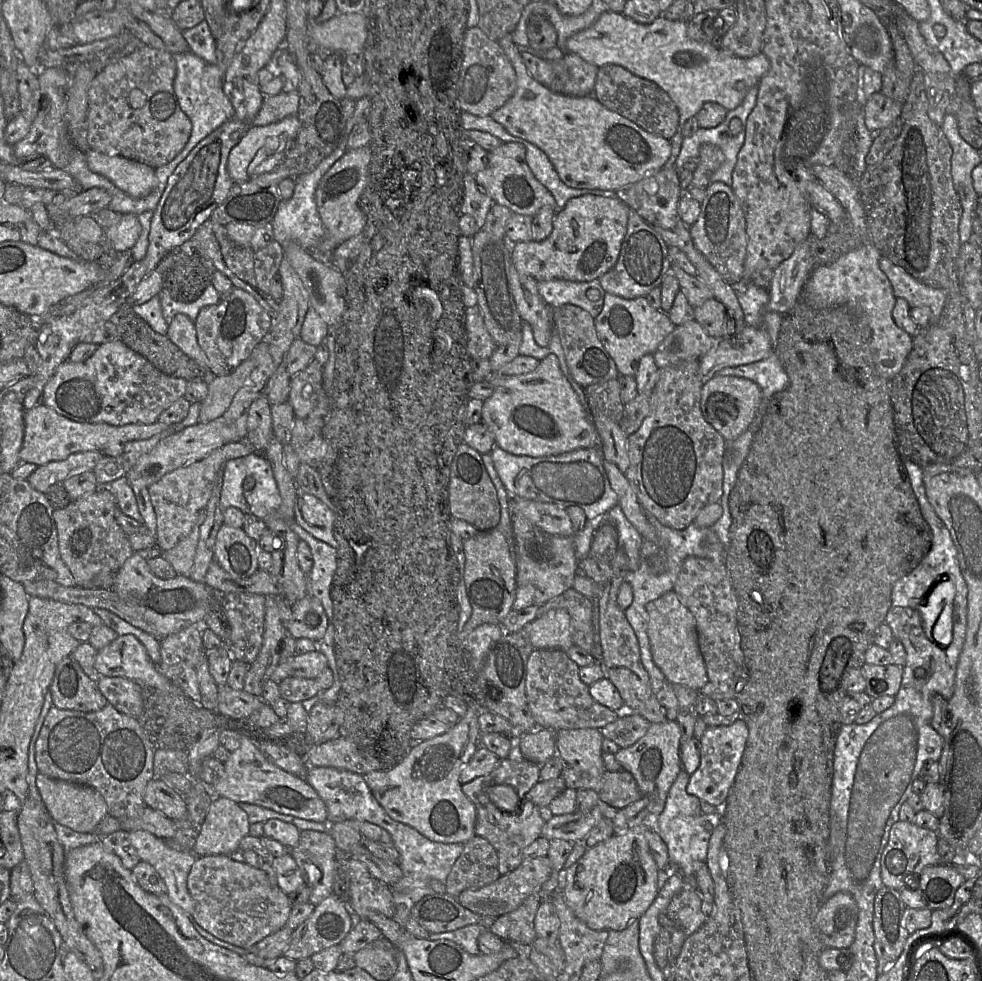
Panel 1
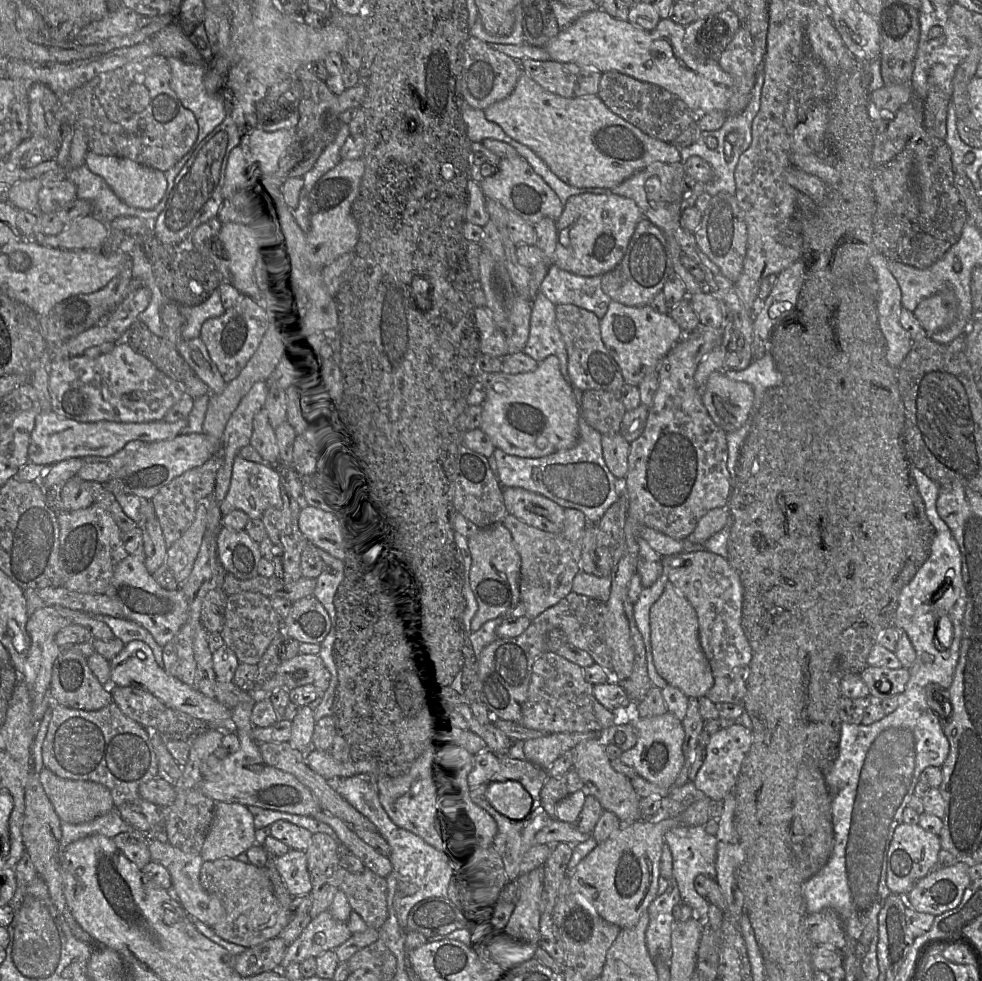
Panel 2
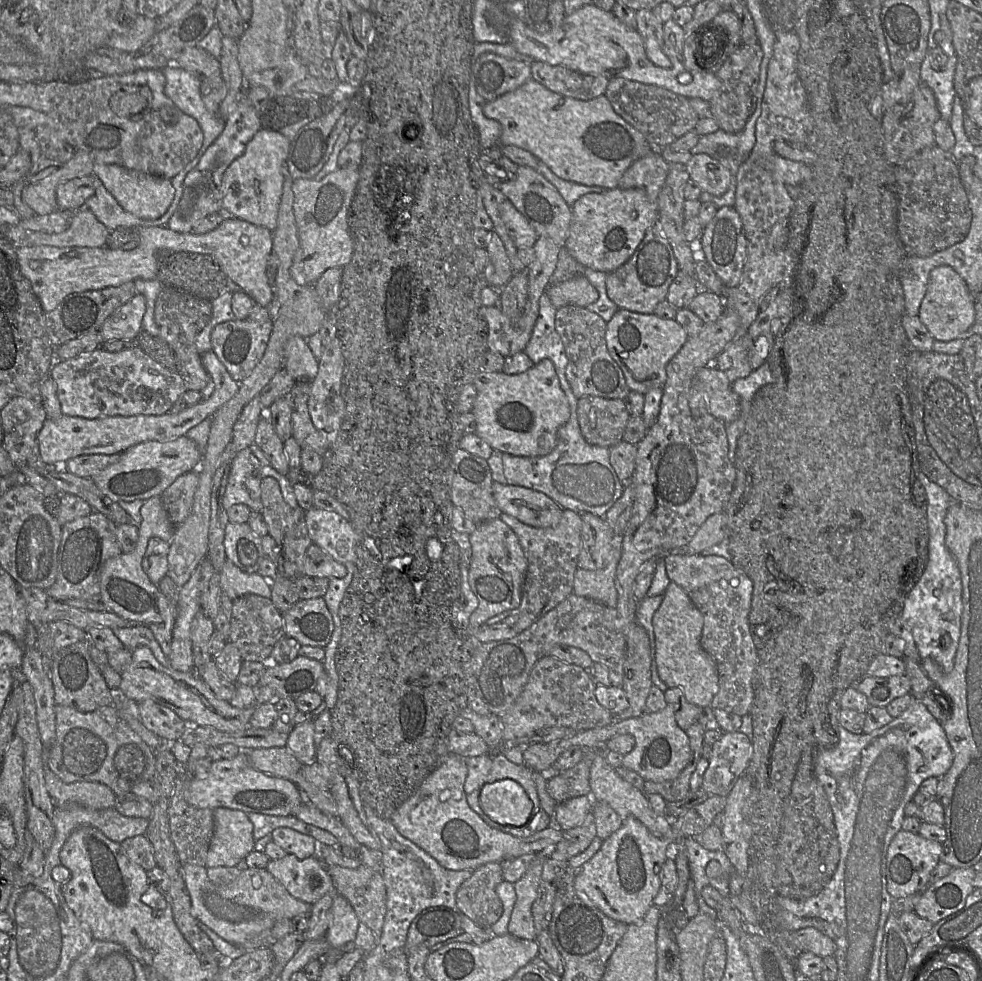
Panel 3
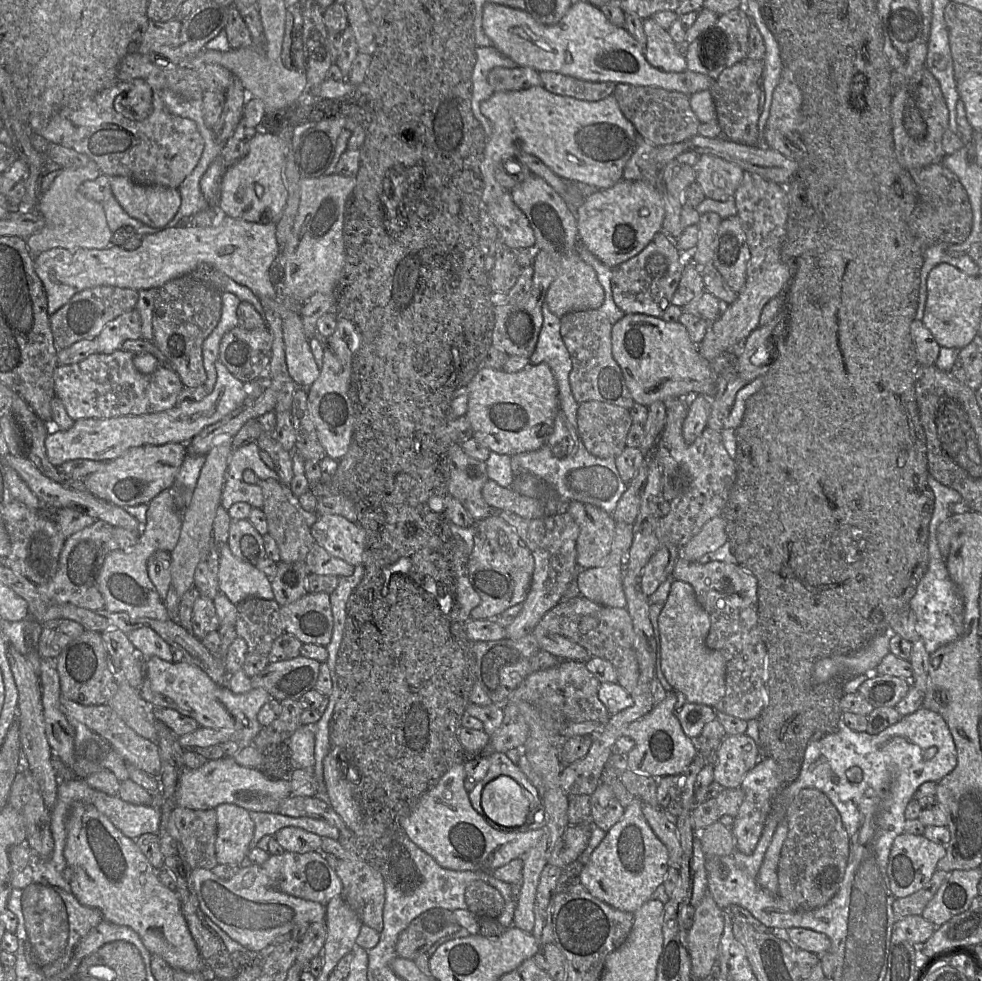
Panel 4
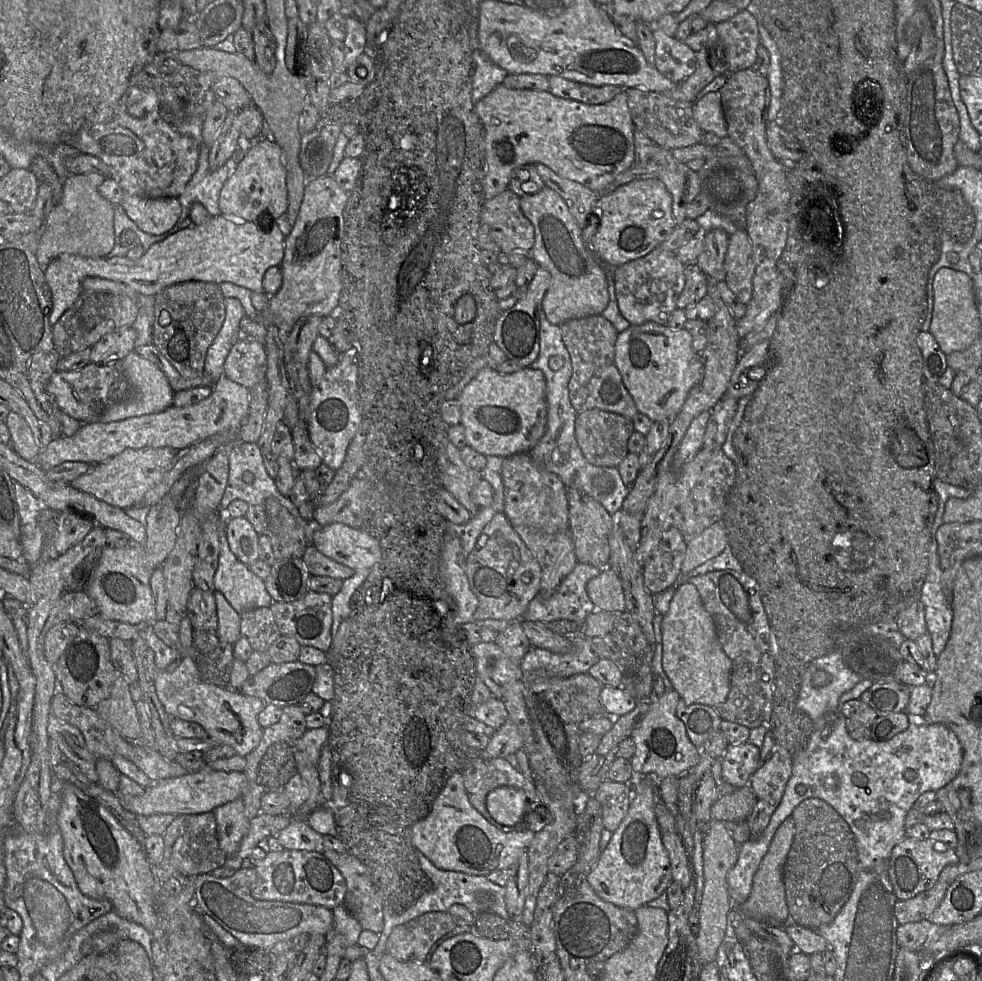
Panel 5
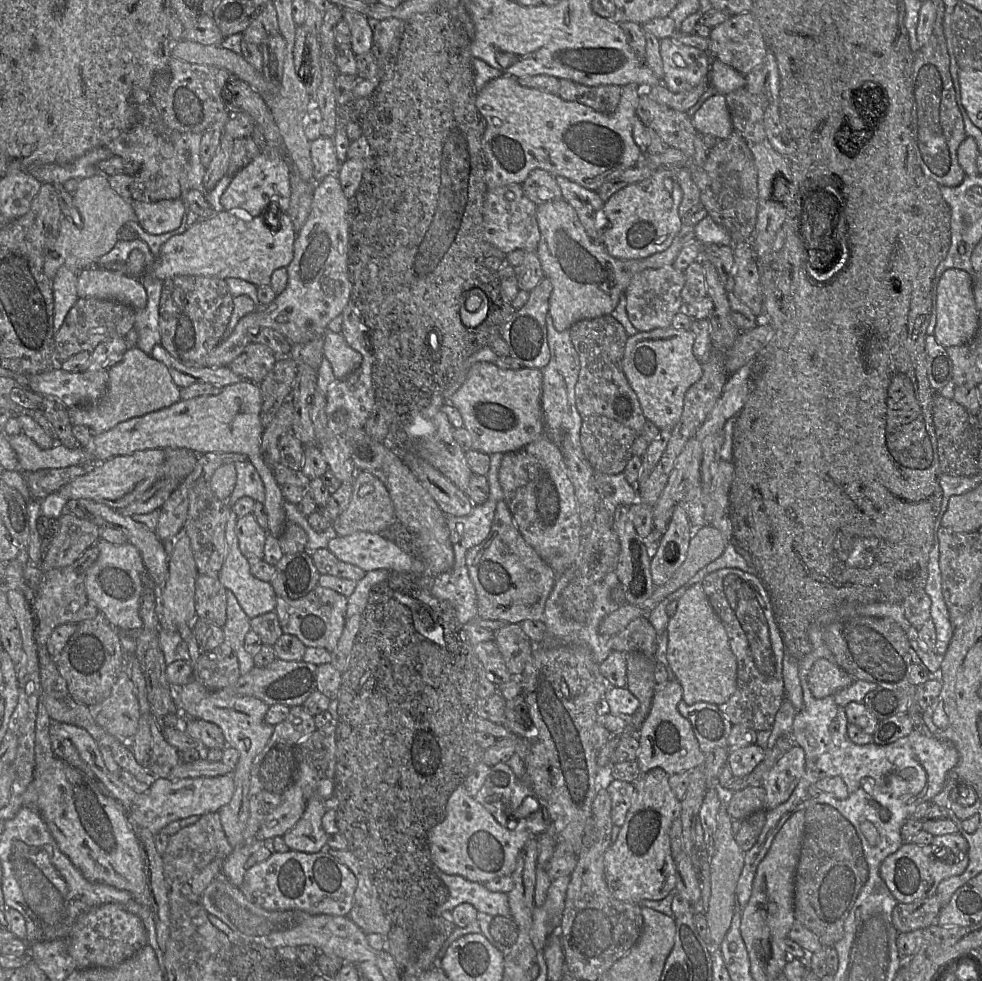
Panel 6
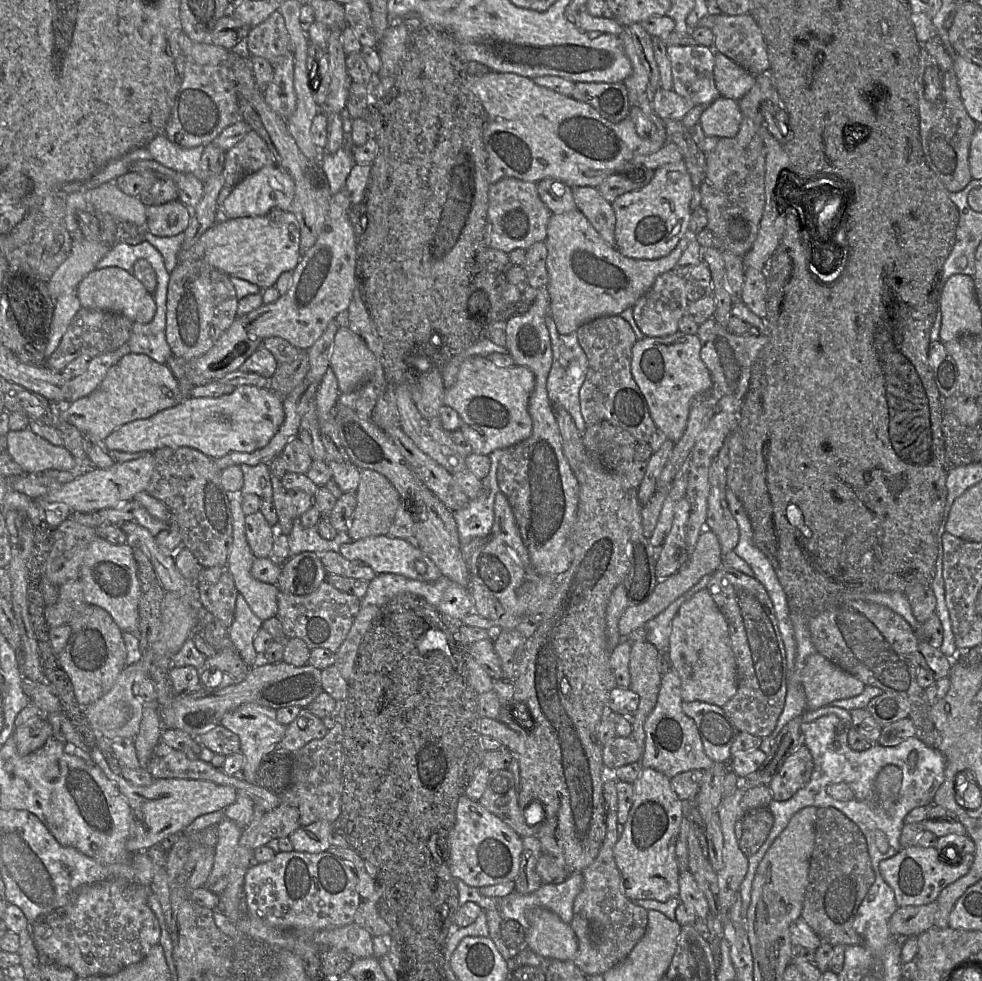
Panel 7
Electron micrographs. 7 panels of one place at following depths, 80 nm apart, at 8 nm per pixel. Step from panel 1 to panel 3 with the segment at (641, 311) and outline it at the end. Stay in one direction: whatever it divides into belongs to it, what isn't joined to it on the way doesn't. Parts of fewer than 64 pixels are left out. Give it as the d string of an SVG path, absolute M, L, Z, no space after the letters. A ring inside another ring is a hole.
M618 309L607 322L605 339L608 352L621 368L630 391L645 395L652 388L663 387L666 366L684 345L688 335L674 319Z

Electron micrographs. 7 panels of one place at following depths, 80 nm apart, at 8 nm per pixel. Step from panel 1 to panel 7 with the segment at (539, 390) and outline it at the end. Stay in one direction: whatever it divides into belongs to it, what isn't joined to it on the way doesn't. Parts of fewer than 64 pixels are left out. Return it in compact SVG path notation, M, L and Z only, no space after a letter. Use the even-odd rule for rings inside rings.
M473 356L459 368L456 383L445 391L444 406L453 408L460 416L461 431L476 454L490 455L496 449L505 449L527 439L533 429L528 412L529 398L535 388L535 375L525 366L500 367L488 357Z

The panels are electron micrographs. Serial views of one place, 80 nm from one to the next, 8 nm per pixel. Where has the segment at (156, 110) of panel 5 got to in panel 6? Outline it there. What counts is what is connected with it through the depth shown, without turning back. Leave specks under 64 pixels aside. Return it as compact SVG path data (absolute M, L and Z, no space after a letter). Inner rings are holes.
M137 123L128 131L122 133L111 141L106 148L111 151L113 156L123 158L139 166L130 185L133 200L157 202L166 199L180 199L182 194L181 177L183 173L186 173L189 165L189 156L186 149L176 147L171 141L142 123Z

